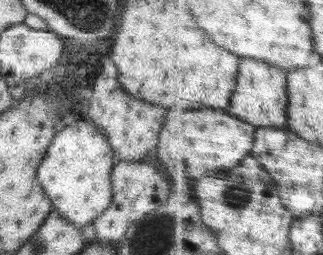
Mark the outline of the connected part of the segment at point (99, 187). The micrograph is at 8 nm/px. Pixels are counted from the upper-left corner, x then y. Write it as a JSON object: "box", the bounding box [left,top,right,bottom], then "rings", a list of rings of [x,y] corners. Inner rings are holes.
{"box":[36,117,114,227],"rings":[[[78,117],[76,121],[59,127],[52,144],[46,148],[36,179],[52,201],[54,211],[78,227],[92,223],[112,202],[112,168],[114,151],[100,128]]]}

